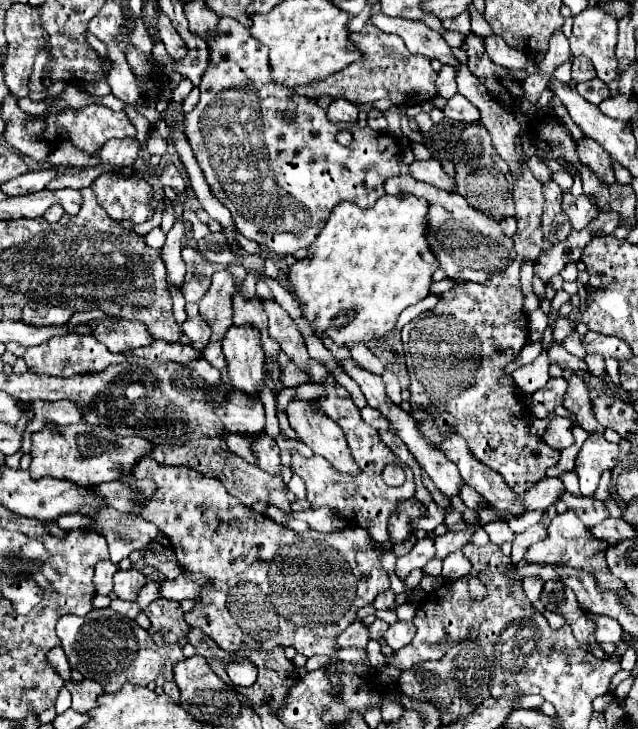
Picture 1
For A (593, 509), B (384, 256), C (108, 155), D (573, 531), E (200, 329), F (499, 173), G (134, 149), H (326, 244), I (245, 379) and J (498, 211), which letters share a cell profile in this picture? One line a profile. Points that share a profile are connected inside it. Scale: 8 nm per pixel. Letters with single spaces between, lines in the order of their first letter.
A
B H
C G
D
E
F J
I

